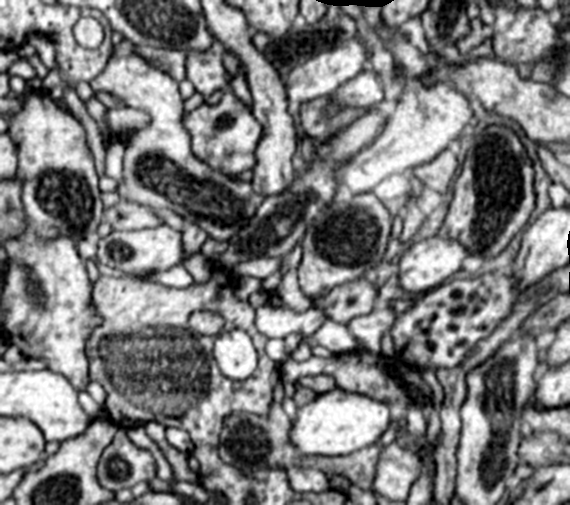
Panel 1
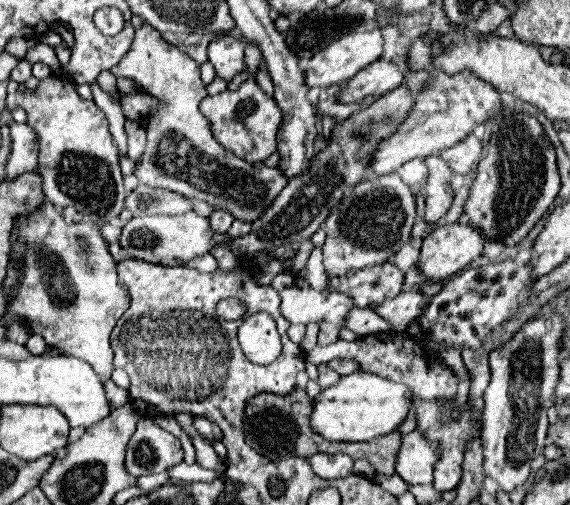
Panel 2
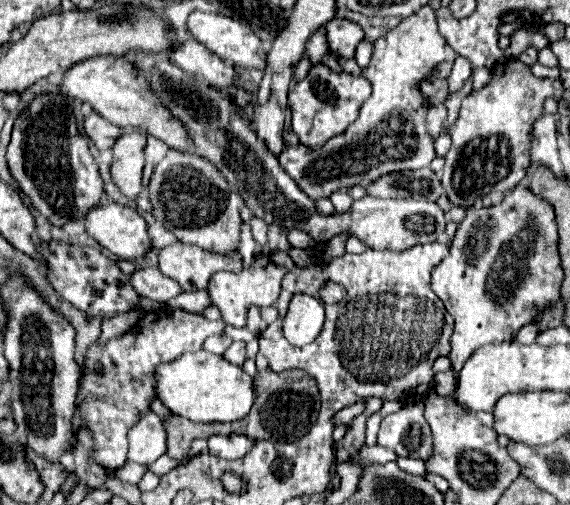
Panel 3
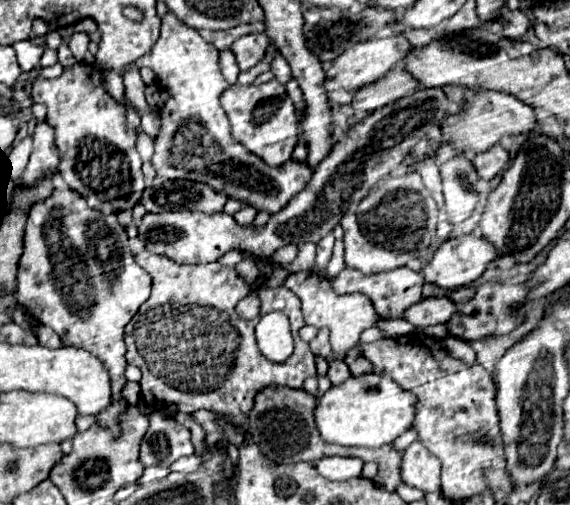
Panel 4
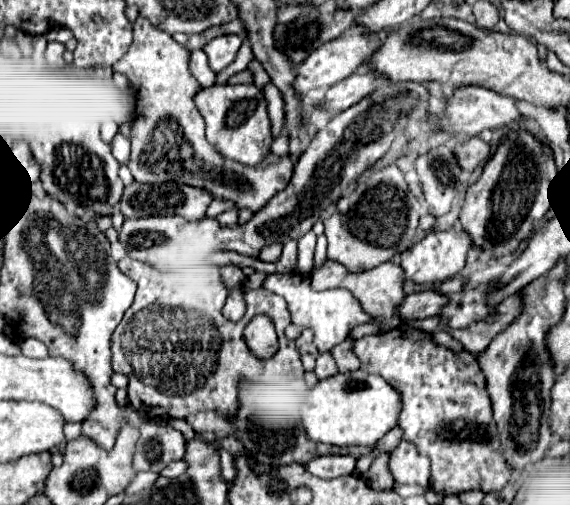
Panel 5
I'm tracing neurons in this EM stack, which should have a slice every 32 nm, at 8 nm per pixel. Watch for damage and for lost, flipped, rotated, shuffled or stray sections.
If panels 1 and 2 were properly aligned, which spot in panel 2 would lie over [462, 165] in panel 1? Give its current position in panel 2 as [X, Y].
[485, 148]

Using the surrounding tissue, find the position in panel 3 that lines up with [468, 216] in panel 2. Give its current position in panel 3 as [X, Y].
[97, 193]

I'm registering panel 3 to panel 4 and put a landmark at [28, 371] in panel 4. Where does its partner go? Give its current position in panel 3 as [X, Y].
[546, 369]

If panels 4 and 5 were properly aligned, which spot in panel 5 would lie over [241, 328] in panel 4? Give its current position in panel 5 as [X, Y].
[226, 330]

